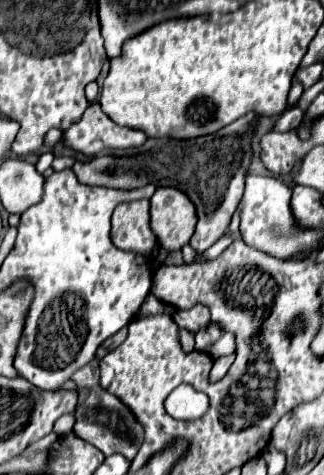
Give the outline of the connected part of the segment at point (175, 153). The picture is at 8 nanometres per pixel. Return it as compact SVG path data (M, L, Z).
M248 114L240 120L236 120L234 124L218 130L216 134L208 134L208 136L200 136L200 138L192 138L192 140L174 140L174 138L164 138L158 140L156 144L152 144L150 150L140 152L136 156L126 156L126 158L114 158L110 154L102 154L92 158L90 162L76 162L72 166L76 178L82 184L92 184L92 186L112 186L112 188L140 188L142 184L156 184L156 186L172 186L182 190L184 194L188 194L188 198L194 202L196 206L196 216L198 216L198 224L194 230L194 236L190 238L190 246L200 254L206 248L210 248L220 236L226 234L228 224L232 214L238 208L238 202L242 198L244 192L244 174L248 170L248 164L252 160L252 150L250 150L250 140L254 134L254 116L256 114Z

